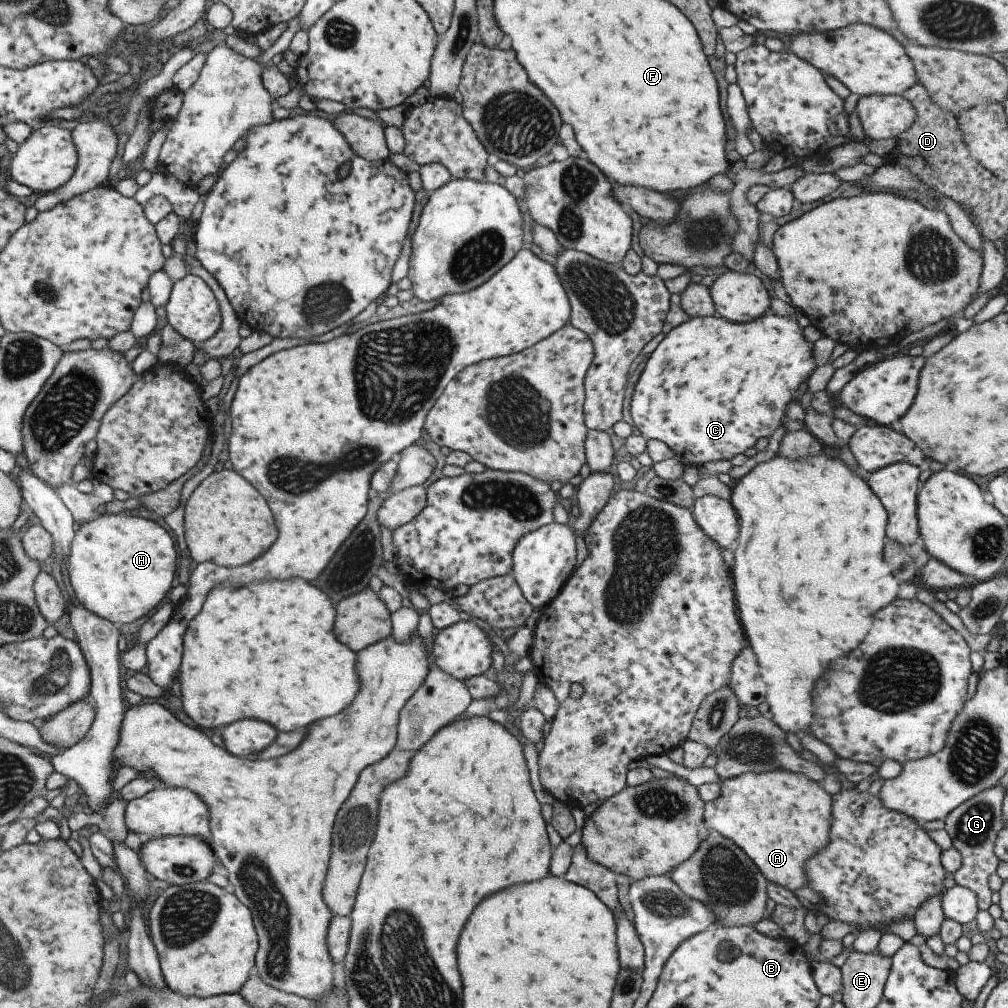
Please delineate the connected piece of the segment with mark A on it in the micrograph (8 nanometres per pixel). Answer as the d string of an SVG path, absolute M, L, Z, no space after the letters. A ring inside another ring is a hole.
M785 770L721 779L720 794L704 803L704 822L737 844L768 883L792 892L806 887L805 860L829 844L832 797L814 780Z

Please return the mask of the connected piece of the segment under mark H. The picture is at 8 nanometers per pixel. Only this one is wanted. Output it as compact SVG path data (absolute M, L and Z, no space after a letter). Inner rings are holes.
M124 513L99 515L74 532L71 550L67 556L67 585L85 610L116 626L129 624L149 614L161 602L161 598L170 592L175 576L175 560L177 554L173 538L154 521Z

